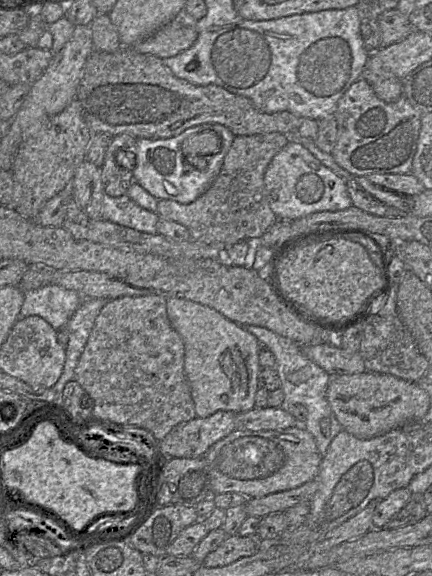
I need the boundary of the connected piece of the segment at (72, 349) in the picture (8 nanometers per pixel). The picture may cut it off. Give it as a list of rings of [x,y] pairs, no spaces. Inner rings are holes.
[[[86,298],[67,322],[69,340],[65,347],[65,363],[61,376],[52,387],[56,393],[62,394],[66,383],[73,380],[95,319],[108,302],[105,298]]]

